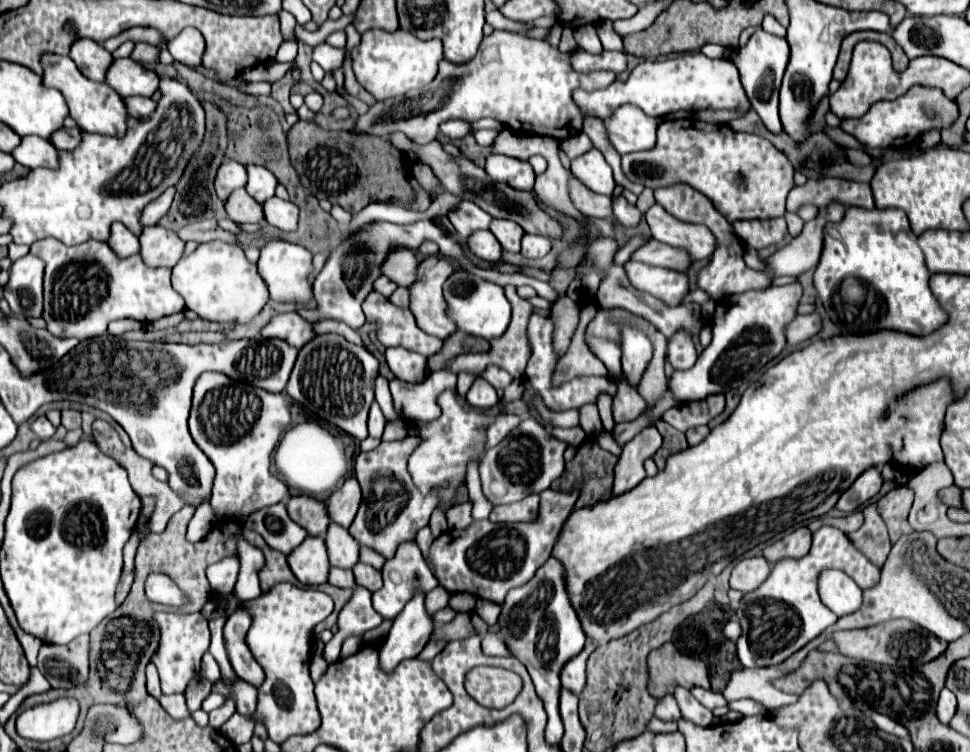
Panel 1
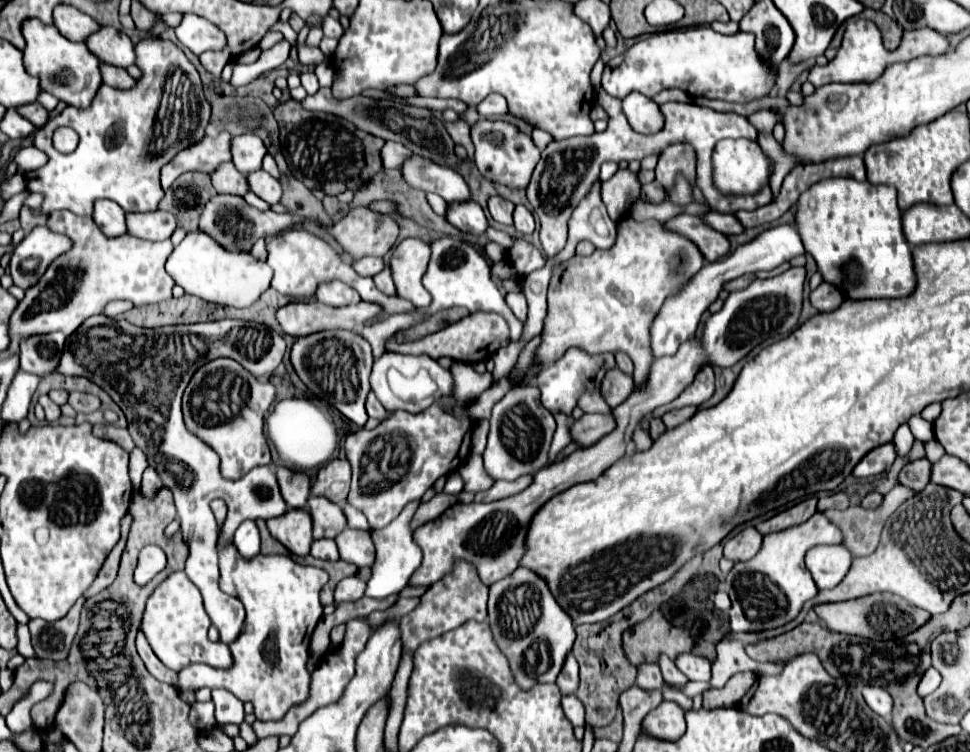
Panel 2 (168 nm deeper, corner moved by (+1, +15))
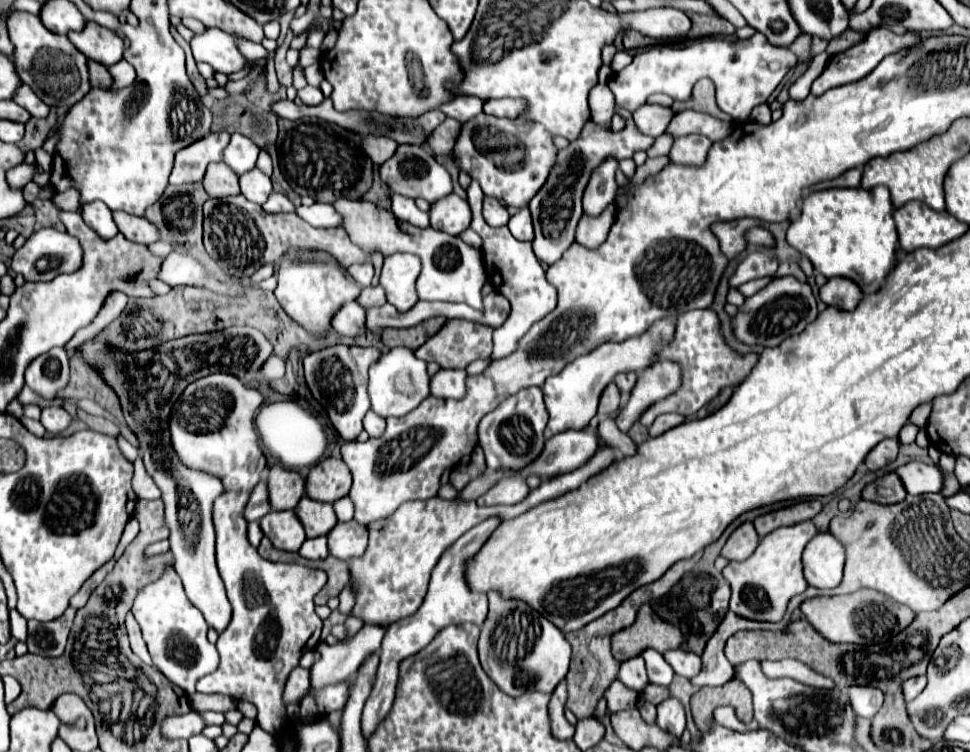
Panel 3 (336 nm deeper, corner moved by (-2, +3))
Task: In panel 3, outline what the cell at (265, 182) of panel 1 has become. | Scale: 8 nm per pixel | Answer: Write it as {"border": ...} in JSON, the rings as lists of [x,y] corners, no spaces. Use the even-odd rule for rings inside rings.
{"border":[[[232,133],[232,139],[228,143],[228,147],[224,149],[224,157],[222,161],[234,171],[234,173],[244,173],[246,169],[252,169],[256,165],[258,159],[258,145],[254,141],[250,141],[248,137],[240,135],[240,133]]]}

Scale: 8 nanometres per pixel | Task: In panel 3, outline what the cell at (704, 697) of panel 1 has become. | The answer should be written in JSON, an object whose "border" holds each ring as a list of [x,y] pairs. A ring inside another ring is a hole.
{"border":[[[682,647],[668,649],[664,653],[664,659],[670,663],[674,673],[678,673],[678,675],[682,675],[686,679],[694,677],[700,671],[700,657],[694,655],[692,651],[688,651],[688,649],[682,649]]]}

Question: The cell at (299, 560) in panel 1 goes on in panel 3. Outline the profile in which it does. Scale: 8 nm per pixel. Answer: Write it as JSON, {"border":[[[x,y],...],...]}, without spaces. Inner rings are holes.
{"border":[[[270,511],[260,517],[264,535],[282,551],[298,551],[306,535],[294,511]]]}

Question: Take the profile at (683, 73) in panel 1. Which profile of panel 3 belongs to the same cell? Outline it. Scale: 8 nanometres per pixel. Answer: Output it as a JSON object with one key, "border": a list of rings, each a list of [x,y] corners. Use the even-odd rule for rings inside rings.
{"border":[[[762,33],[740,41],[710,37],[692,41],[692,45],[686,47],[656,45],[644,53],[638,53],[626,69],[610,77],[608,85],[616,97],[618,107],[626,111],[636,111],[640,105],[646,103],[648,95],[652,93],[670,95],[674,101],[690,101],[694,83],[702,77],[708,77],[716,85],[718,107],[736,121],[748,121],[750,111],[756,105],[766,103],[770,93],[796,63],[798,57],[790,49],[772,45]]]}

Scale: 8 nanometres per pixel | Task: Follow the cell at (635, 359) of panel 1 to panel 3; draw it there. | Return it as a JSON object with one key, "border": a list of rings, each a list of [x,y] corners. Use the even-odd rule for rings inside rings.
{"border":[[[630,371],[630,373],[618,373],[614,377],[614,381],[616,381],[616,387],[622,393],[622,407],[624,407],[626,401],[628,401],[628,397],[630,397],[630,391],[632,391],[632,387],[636,383],[636,373],[634,371]]]}

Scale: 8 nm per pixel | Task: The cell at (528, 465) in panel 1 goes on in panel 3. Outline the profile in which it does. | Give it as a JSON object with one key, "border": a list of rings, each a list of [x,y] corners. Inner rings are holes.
{"border":[[[524,387],[516,395],[510,395],[506,401],[502,401],[494,411],[486,413],[478,423],[478,445],[486,455],[488,469],[506,467],[518,471],[532,459],[536,459],[536,455],[542,453],[542,445],[546,441],[546,423],[548,413],[542,401],[540,387]]]}

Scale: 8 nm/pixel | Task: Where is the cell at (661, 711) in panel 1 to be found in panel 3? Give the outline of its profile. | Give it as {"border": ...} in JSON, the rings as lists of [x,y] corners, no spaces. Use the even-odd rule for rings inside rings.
{"border":[[[638,655],[638,657],[630,657],[626,661],[620,663],[620,671],[618,671],[618,679],[628,685],[630,689],[636,689],[636,691],[644,691],[646,685],[650,683],[648,681],[648,675],[646,675],[646,667],[644,667],[644,659]]]}

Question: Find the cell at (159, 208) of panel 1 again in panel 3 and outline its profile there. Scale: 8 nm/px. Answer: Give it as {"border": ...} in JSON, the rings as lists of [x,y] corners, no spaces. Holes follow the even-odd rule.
{"border":[[[218,131],[218,133],[208,133],[206,137],[194,141],[192,145],[188,145],[188,149],[180,149],[176,153],[170,183],[182,185],[182,183],[202,181],[208,163],[222,161],[222,151],[226,149],[228,141],[230,133]]]}

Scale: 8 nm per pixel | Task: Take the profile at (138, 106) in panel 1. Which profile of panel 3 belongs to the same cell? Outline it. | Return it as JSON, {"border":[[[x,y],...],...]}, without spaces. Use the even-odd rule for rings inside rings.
{"border":[[[88,61],[88,73],[90,73],[90,85],[92,87],[100,87],[100,89],[108,89],[112,85],[112,75],[108,73],[108,69],[104,65],[100,65],[98,61]]]}

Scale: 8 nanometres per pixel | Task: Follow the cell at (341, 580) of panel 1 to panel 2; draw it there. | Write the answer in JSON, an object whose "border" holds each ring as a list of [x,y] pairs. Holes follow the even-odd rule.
{"border":[[[319,539],[319,541],[313,541],[313,549],[311,549],[311,555],[317,557],[317,559],[325,559],[325,561],[339,561],[339,551],[337,551],[337,545],[335,541],[329,541],[329,539]]]}

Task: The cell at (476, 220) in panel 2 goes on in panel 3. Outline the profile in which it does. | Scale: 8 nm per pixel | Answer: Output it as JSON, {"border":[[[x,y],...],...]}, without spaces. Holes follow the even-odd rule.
{"border":[[[450,193],[448,197],[434,201],[430,205],[428,215],[432,229],[440,229],[450,235],[458,235],[470,227],[470,207],[456,193]]]}

